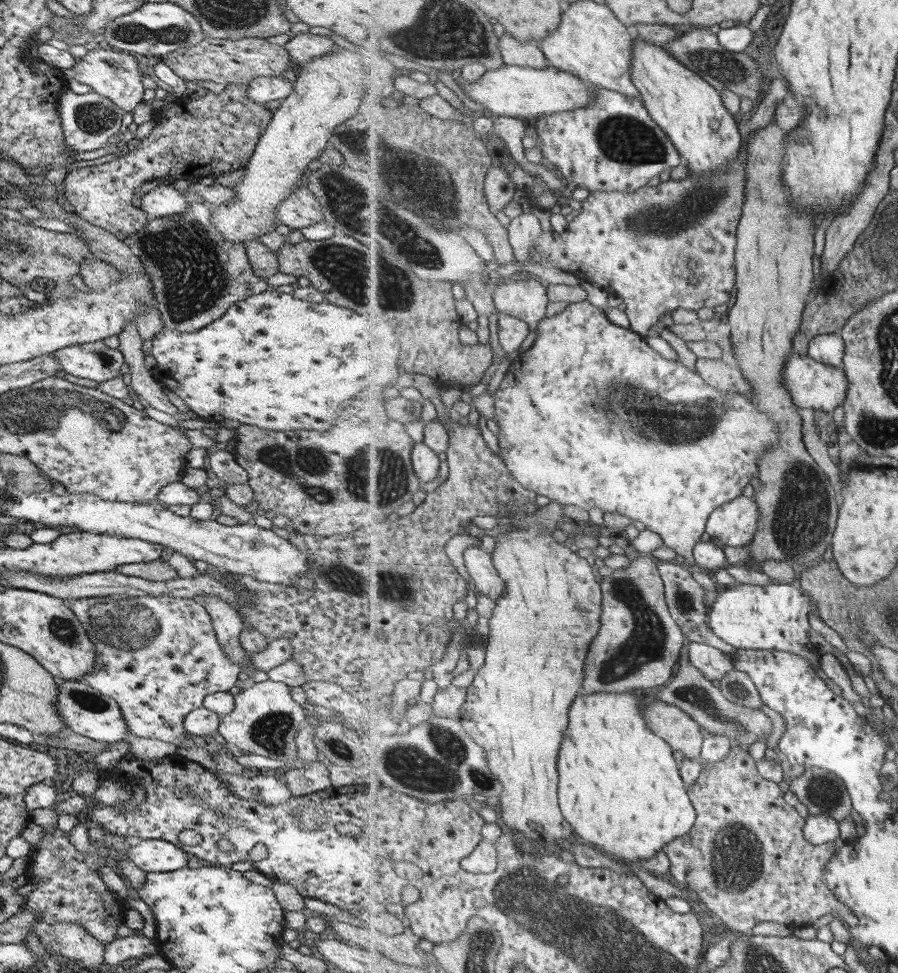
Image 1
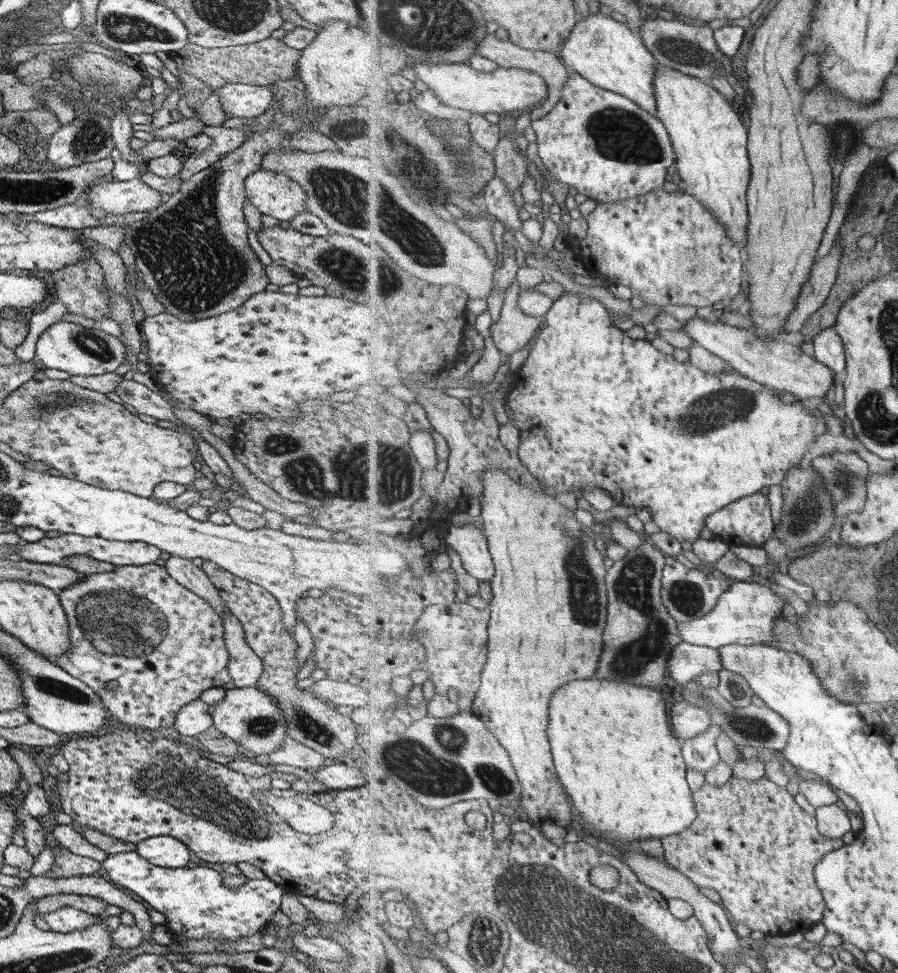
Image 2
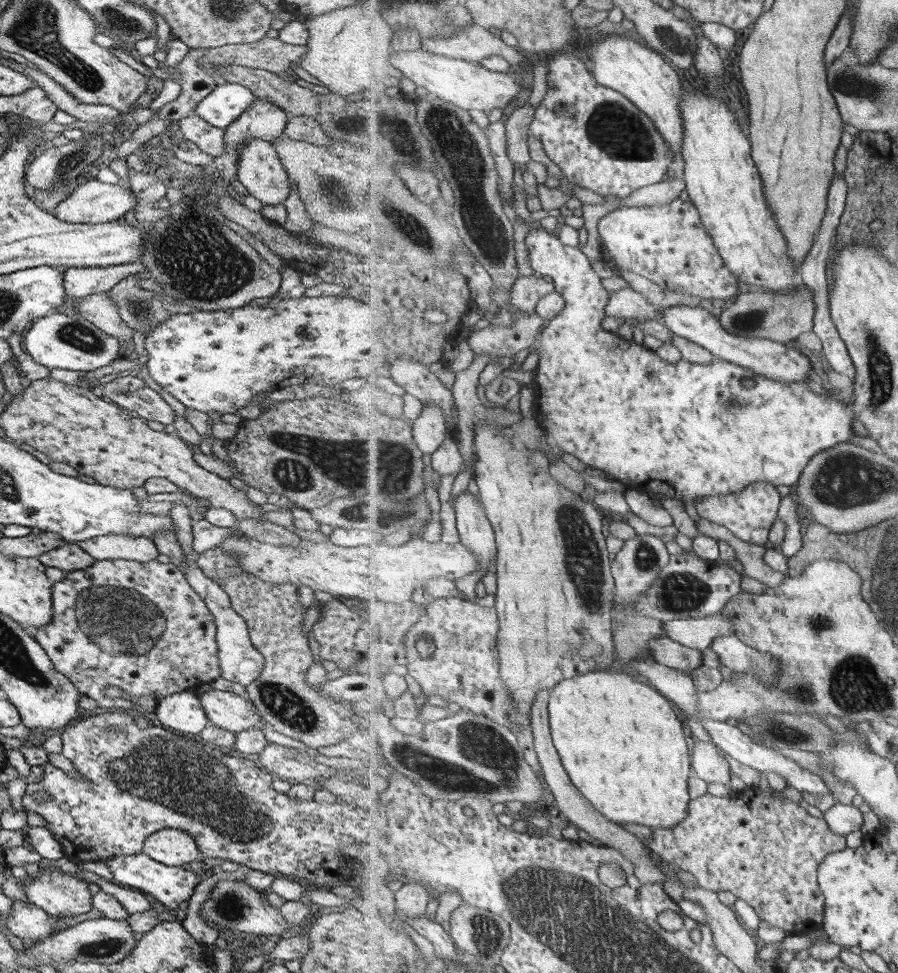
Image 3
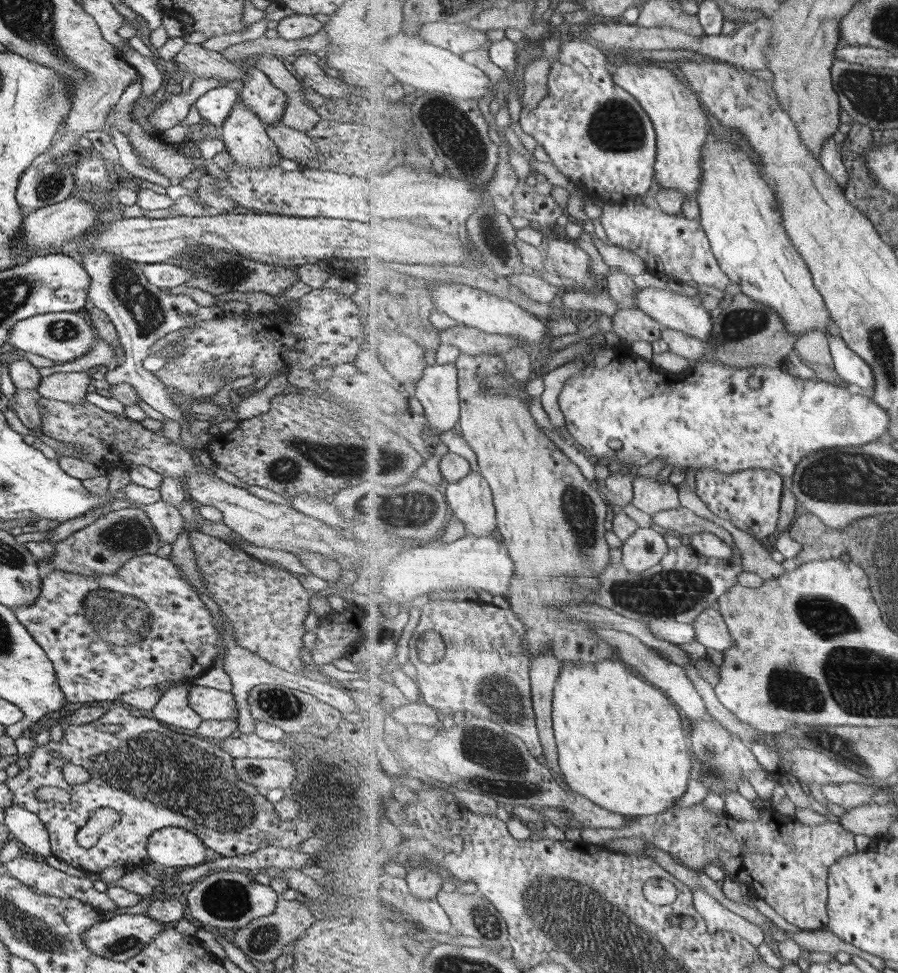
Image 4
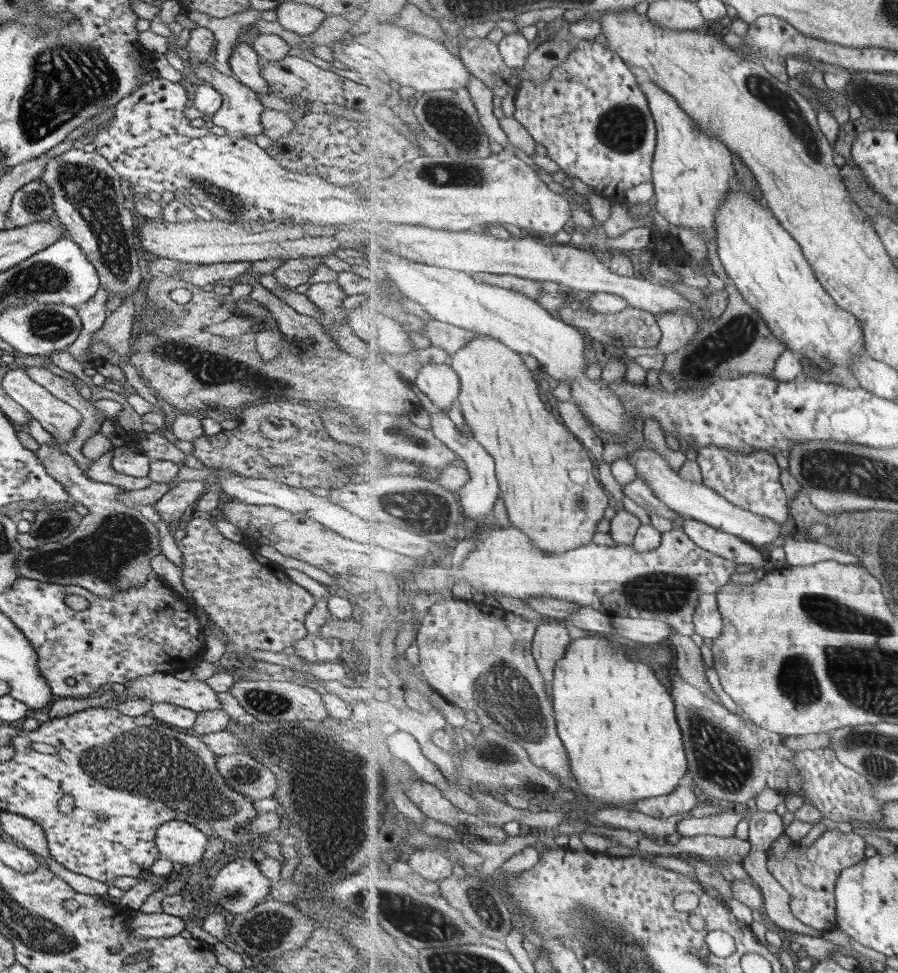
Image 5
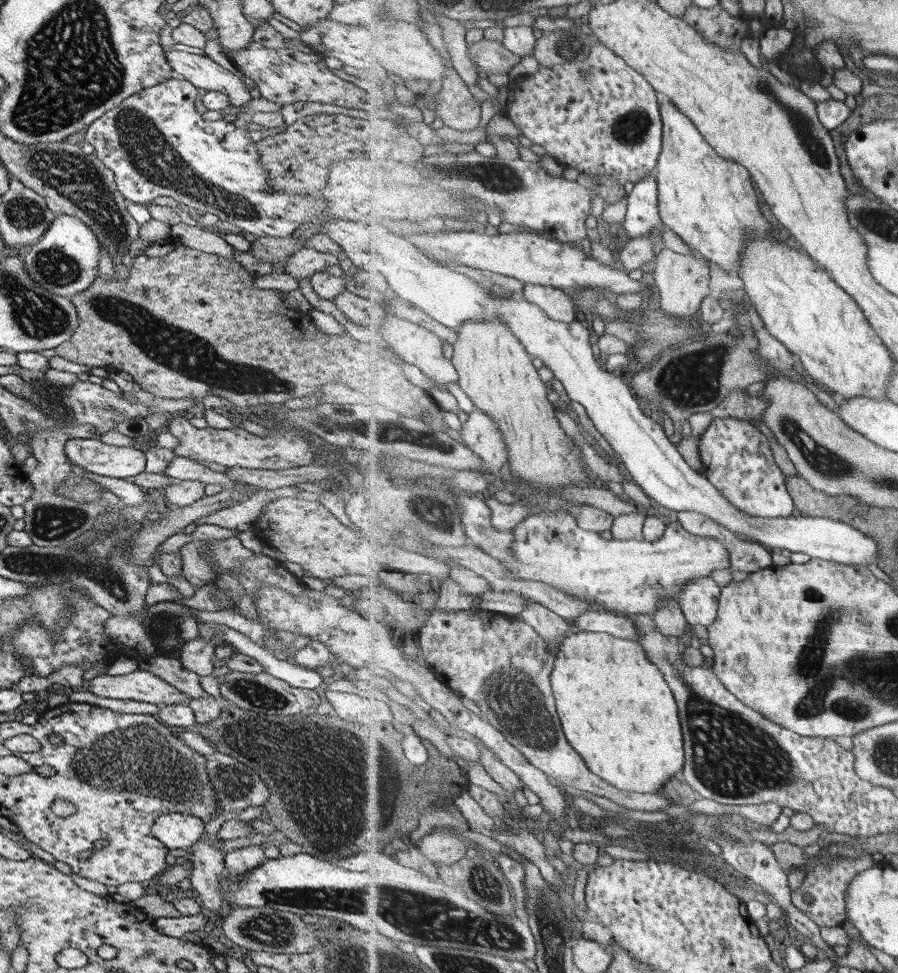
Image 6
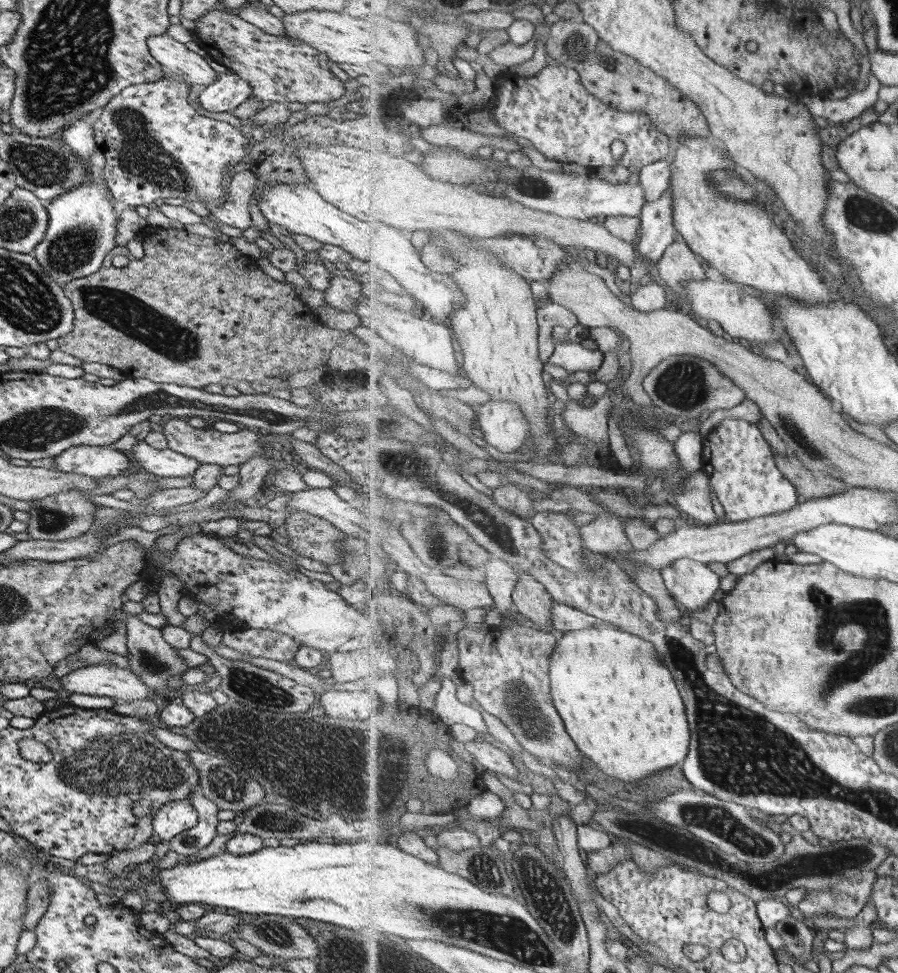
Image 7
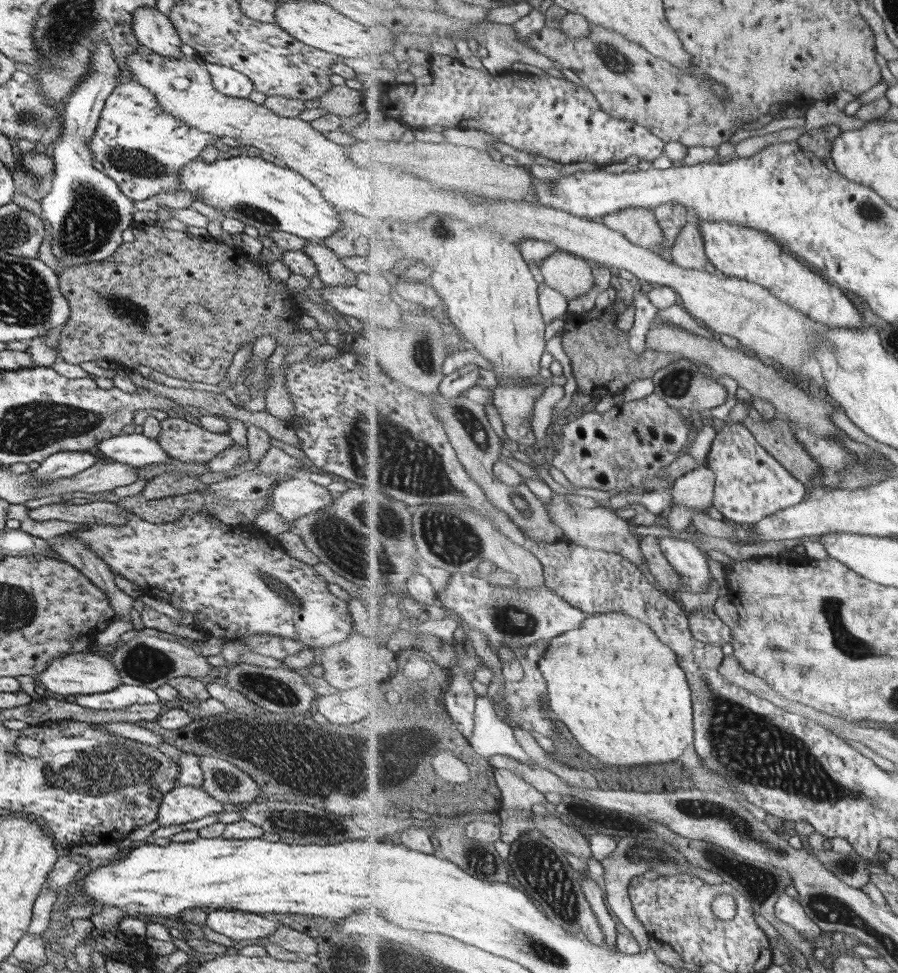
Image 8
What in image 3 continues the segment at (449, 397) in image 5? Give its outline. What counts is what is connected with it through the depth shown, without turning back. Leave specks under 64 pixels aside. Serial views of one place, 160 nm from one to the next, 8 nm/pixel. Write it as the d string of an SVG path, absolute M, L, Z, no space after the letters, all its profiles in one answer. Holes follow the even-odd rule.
M435 403L424 405L412 424L415 442L425 454L432 455L448 438L446 412Z

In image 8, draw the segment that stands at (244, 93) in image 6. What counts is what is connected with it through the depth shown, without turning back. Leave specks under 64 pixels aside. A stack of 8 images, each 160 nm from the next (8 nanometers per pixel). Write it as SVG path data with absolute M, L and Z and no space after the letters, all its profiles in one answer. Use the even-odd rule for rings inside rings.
M143 5L139 8L136 8L132 12L131 20L131 30L132 35L135 37L135 40L139 45L146 46L148 49L151 49L155 54L171 57L178 59L179 57L185 57L178 49L179 44L181 43L176 33L176 30L173 29L171 22L168 18L163 15L155 5Z

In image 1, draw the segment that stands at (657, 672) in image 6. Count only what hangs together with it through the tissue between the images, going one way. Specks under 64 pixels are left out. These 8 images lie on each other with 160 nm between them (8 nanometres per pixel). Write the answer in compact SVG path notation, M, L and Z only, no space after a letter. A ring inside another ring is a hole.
M639 691L580 694L570 709L570 726L565 732L558 762L560 806L575 834L609 857L633 865L641 858L655 856L667 844L688 834L698 817L698 810L685 790L674 748L651 732L645 722L641 709L647 701L646 694Z

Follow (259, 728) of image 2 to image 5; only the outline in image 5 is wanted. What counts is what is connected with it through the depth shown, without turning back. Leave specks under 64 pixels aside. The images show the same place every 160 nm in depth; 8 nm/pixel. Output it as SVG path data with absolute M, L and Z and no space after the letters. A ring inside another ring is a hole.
M153 673L132 678L124 687L125 694L122 696L136 695L143 697L151 704L165 702L187 708L195 713L221 710L221 704L216 697L217 693L203 681L196 679L182 681L167 673Z

